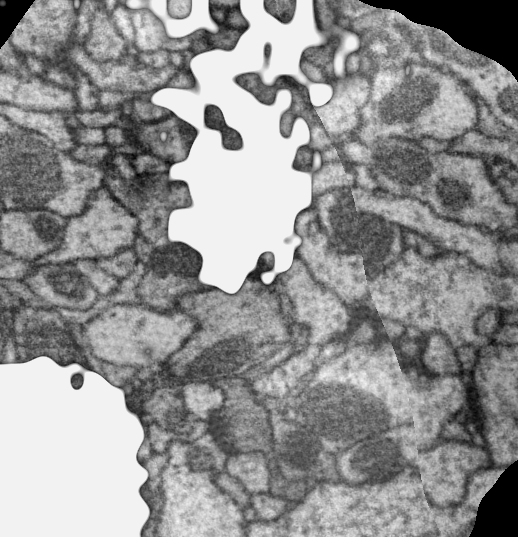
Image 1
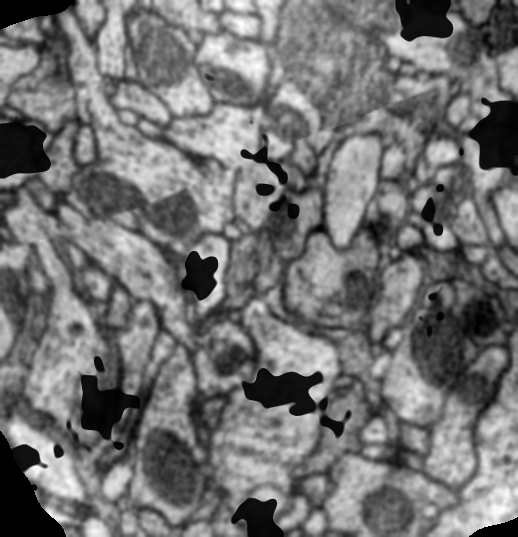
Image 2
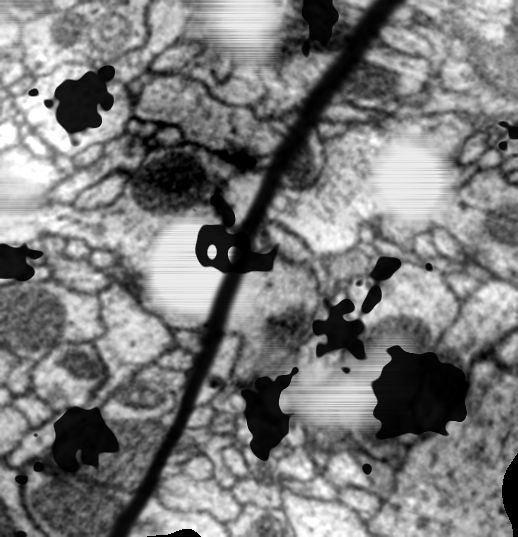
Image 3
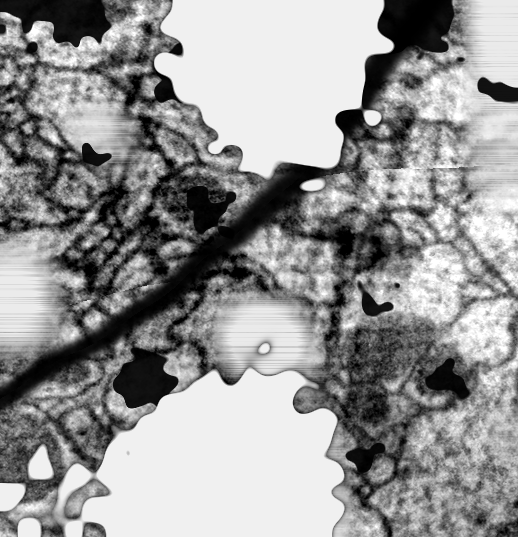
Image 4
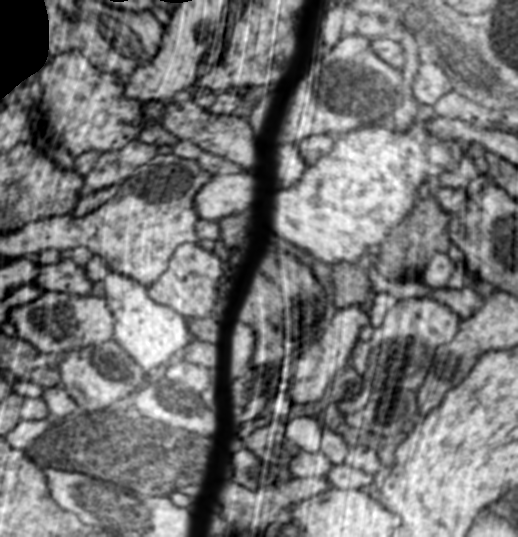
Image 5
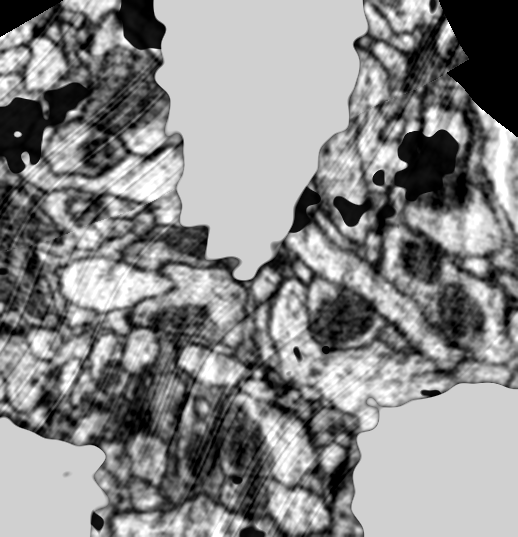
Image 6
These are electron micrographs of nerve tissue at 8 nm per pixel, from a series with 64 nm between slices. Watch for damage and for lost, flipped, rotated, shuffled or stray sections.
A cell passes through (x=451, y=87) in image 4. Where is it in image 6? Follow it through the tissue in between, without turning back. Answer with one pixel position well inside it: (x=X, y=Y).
(x=303, y=237)

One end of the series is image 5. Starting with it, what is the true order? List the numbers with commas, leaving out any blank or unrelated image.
5, 2, 3, 6, 1, 4

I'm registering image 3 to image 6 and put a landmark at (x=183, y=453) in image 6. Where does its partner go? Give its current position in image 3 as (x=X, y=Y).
(x=363, y=438)

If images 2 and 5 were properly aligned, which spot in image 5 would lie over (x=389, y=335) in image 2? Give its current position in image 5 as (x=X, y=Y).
(x=356, y=325)

